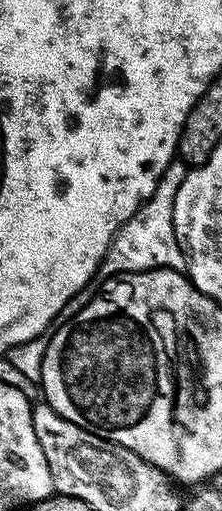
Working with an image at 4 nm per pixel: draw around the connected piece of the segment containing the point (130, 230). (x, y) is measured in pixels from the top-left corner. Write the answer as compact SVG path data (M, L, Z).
M171 161L154 194L134 212L134 217L128 219L128 223L124 223L114 236L98 267L99 278L116 277L120 273L143 273L145 269L186 269L186 252L182 250L182 244L176 239L174 230L174 204L176 191L180 191L180 183L184 183L187 172L185 161Z

